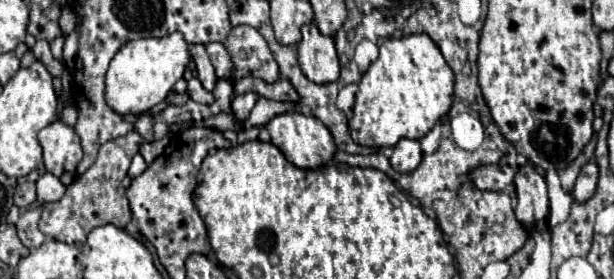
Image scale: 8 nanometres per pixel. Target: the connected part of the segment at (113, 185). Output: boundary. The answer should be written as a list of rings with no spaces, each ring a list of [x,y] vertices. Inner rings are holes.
[[[136,131],[128,133],[126,137],[118,137],[114,141],[104,143],[100,147],[100,153],[98,153],[98,159],[94,161],[94,165],[86,173],[82,173],[74,183],[70,183],[66,187],[64,197],[56,203],[46,203],[44,205],[42,219],[40,219],[40,231],[50,235],[56,241],[84,243],[88,233],[94,227],[112,223],[112,225],[124,229],[130,223],[132,215],[130,215],[128,199],[124,195],[122,179],[126,177],[130,161],[138,153],[142,143],[146,143],[146,141]]]

